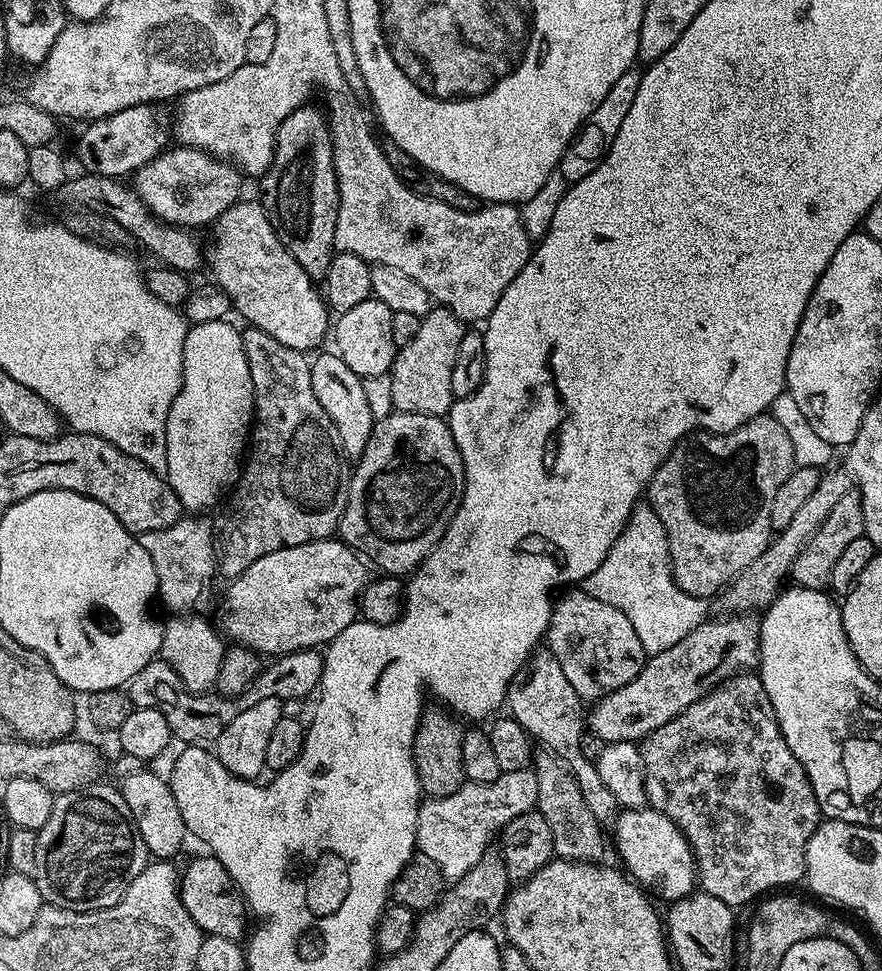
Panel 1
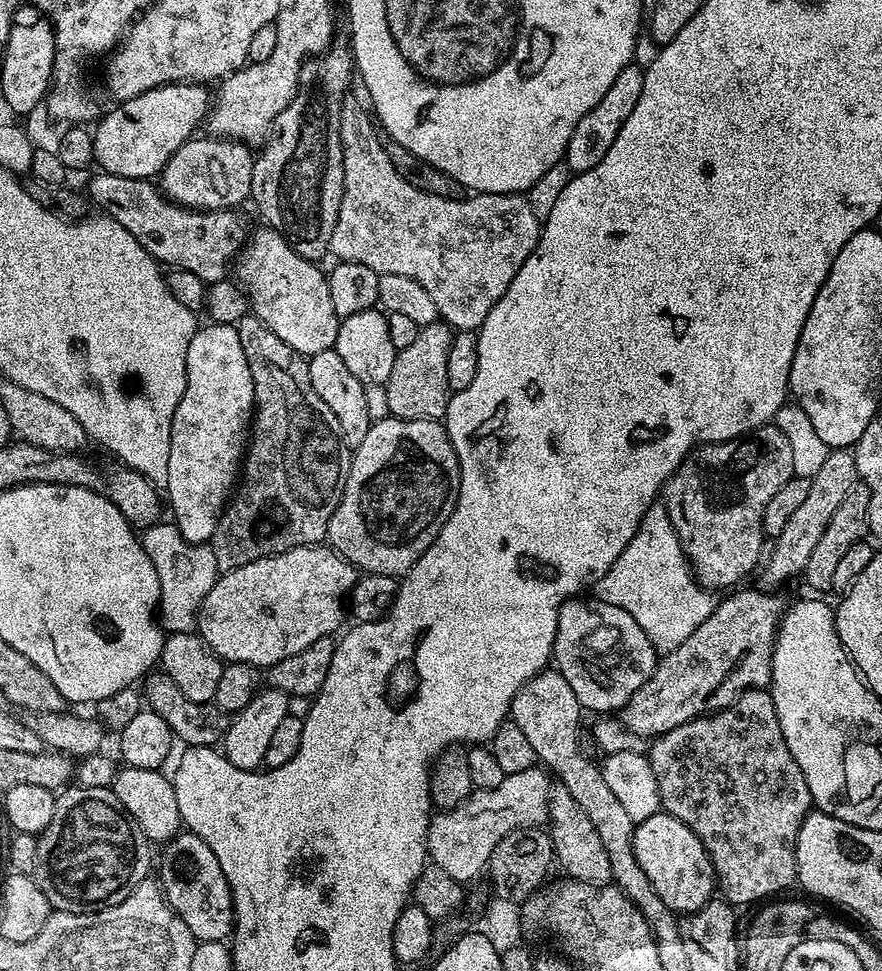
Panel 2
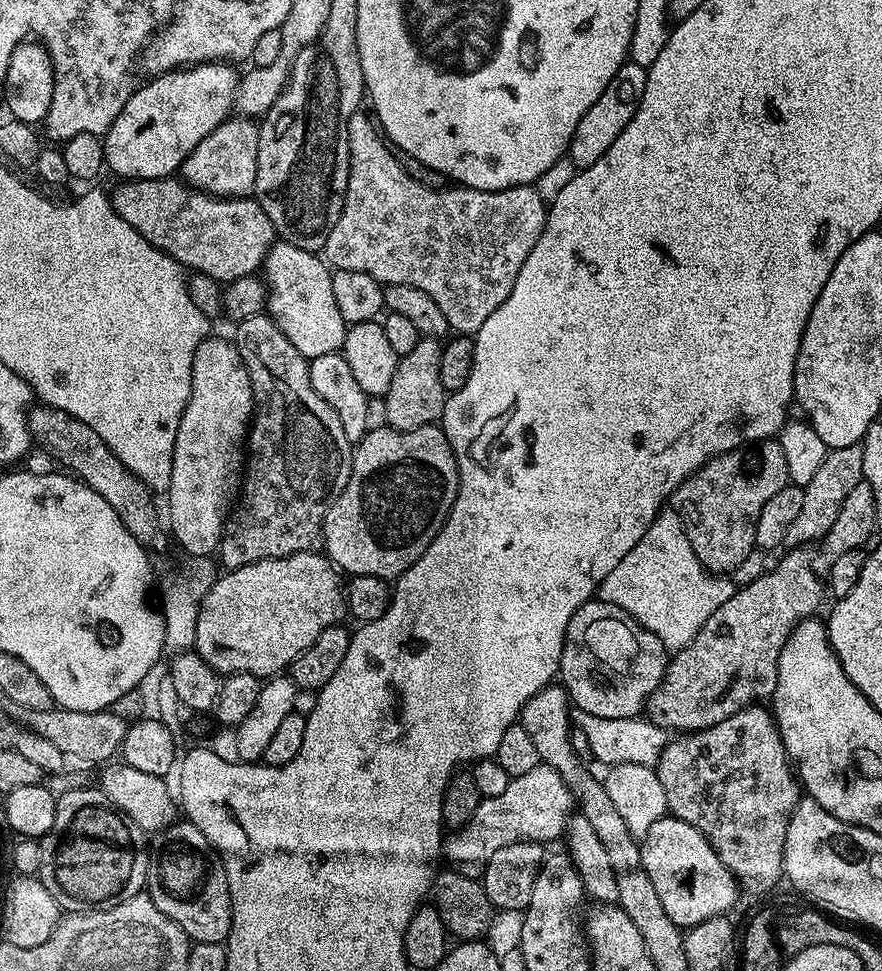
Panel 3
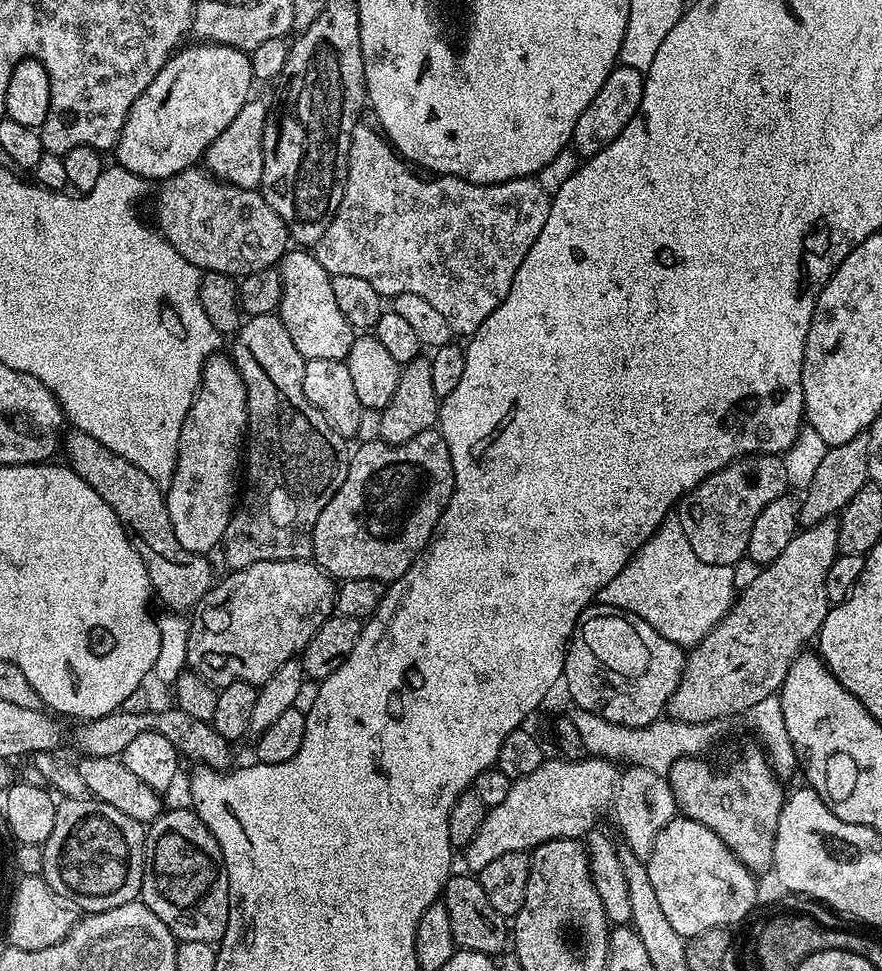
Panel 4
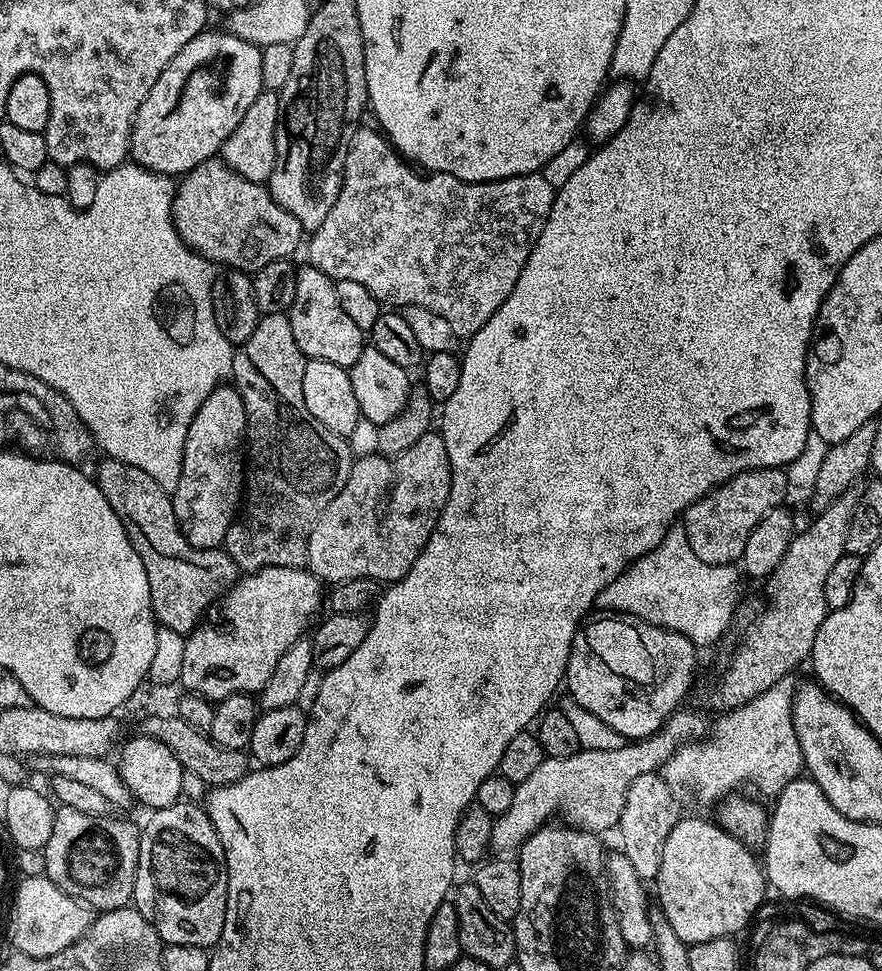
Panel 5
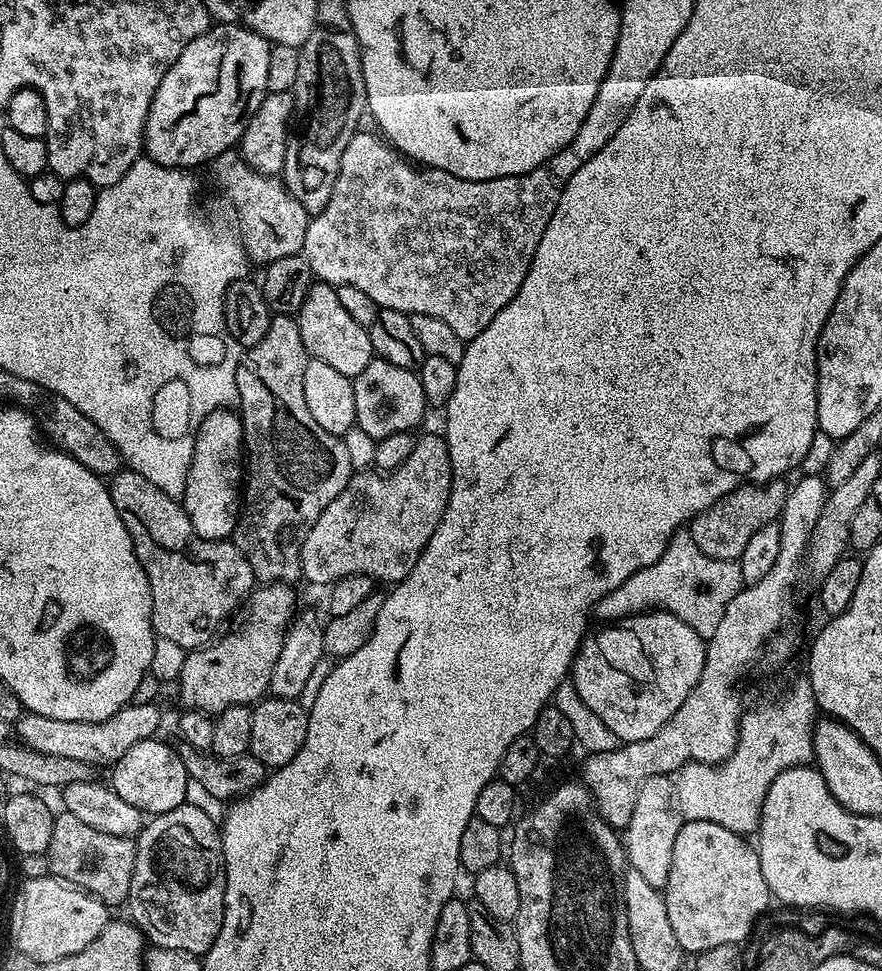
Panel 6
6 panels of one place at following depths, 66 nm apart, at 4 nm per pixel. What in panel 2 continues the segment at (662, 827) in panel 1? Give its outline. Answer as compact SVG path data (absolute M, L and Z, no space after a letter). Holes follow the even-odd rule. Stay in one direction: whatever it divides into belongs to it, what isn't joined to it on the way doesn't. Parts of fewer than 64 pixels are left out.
M656 812L633 827L632 845L634 858L638 858L638 866L646 872L646 878L650 878L654 894L658 894L658 898L662 898L662 902L666 902L672 912L697 912L703 904L713 899L712 860L709 859L698 834L694 834L694 830L686 826L686 822L678 822L678 818L674 818L669 812Z

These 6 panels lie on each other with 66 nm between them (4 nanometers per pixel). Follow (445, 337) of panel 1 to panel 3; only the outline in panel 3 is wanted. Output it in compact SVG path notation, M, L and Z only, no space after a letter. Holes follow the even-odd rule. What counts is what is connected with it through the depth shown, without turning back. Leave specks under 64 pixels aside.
M421 338L410 354L397 359L390 390L382 398L386 406L387 427L399 432L418 430L427 424L436 424L443 417L446 393L442 377L438 375L441 347L439 339Z

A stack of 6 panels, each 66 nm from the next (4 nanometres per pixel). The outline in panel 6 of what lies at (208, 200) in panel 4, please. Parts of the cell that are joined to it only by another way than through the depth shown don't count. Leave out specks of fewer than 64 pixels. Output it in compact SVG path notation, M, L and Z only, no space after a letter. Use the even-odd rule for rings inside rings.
M236 150L218 154L218 158L210 161L211 168L213 182L228 195L236 211L236 220L240 223L238 235L249 261L256 263L257 260L260 266L267 266L278 258L303 253L310 213L302 206L302 202L290 194L283 179L258 174Z

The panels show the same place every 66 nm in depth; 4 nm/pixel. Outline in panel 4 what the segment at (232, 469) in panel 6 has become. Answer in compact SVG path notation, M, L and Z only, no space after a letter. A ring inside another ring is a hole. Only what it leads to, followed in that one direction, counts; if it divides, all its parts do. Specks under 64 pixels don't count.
M213 354L204 362L204 369L200 375L200 386L196 389L196 397L192 399L190 410L186 414L186 418L182 422L182 434L178 438L178 458L176 459L176 469L172 475L172 480L166 486L166 499L168 502L168 513L170 514L170 526L174 526L174 538L178 538L186 550L198 552L201 554L212 554L212 551L221 547L224 535L226 534L226 526L230 522L233 512L238 507L238 497L242 492L242 465L246 460L246 437L248 435L248 395L246 394L246 386L242 382L242 374L238 374L235 364L227 355Z

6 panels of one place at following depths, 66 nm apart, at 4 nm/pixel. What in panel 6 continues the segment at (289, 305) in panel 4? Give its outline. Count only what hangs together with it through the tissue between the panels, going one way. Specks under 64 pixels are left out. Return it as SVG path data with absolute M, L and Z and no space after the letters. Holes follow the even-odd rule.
M313 283L295 321L302 334L302 346L309 357L318 362L326 362L326 366L338 370L338 374L354 378L362 374L362 370L366 370L366 366L374 358L368 330L358 326L358 322L354 322L350 314L346 314L342 302L338 302L336 288L331 284Z

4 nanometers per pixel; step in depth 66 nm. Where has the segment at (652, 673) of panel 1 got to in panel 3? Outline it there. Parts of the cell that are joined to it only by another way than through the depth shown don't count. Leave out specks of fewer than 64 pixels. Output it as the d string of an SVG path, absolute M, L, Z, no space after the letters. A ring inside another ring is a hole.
M799 546L789 547L788 553L773 566L772 572L768 572L765 576L756 576L749 584L744 584L735 589L730 598L726 598L726 602L722 602L722 606L718 606L718 610L714 610L714 614L710 614L710 618L706 618L706 626L702 626L702 630L698 630L698 634L694 639L686 645L685 648L679 649L669 659L668 669L666 674L662 678L662 682L654 690L654 694L648 699L646 705L647 719L653 720L659 728L665 730L673 730L680 734L687 734L689 732L700 732L704 728L714 726L718 722L726 722L726 718L730 718L730 714L738 714L738 710L747 708L749 704L753 702L764 702L771 697L772 691L776 688L778 682L778 662L782 658L782 650L786 646L786 642L790 638L790 634L796 628L797 624L801 624L803 620L815 617L816 612L820 608L820 599L826 596L826 588L822 583L821 573L817 572L816 565L814 563L814 552L811 547Z

